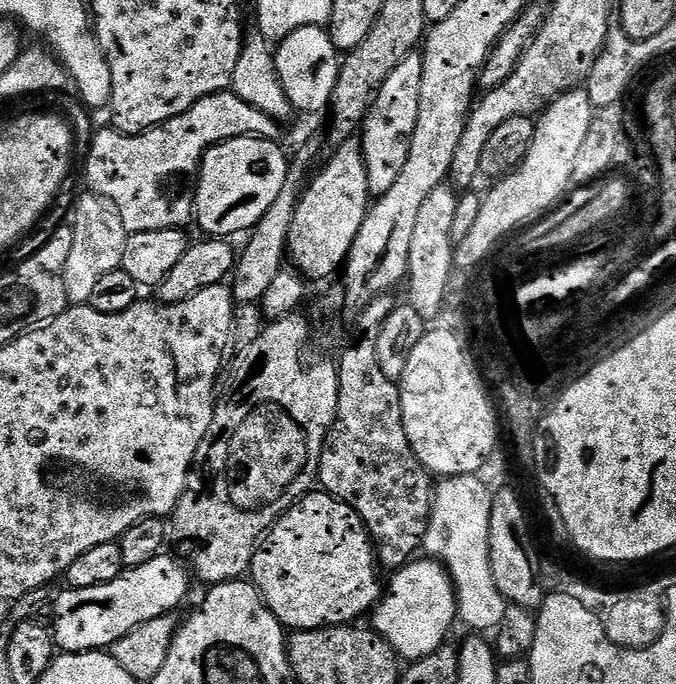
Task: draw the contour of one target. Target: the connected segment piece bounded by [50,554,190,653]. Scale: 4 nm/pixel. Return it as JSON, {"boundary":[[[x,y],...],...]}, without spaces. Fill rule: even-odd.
{"boundary":[[[161,554],[150,562],[146,562],[146,566],[138,566],[121,572],[120,576],[114,578],[114,582],[109,584],[64,590],[64,593],[56,600],[56,609],[52,612],[52,624],[50,623],[50,631],[56,641],[57,649],[61,653],[111,649],[112,644],[118,642],[126,634],[130,634],[130,630],[159,616],[175,613],[177,611],[175,608],[183,602],[184,595],[188,592],[188,580],[190,581],[189,573],[179,559],[168,554]]]}

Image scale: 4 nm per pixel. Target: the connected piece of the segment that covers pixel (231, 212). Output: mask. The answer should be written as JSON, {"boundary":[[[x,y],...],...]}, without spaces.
{"boundary":[[[239,136],[233,140],[227,140],[221,144],[216,144],[204,156],[203,162],[200,164],[200,171],[194,181],[194,220],[195,223],[200,223],[200,228],[212,238],[232,238],[235,232],[247,233],[249,230],[255,228],[258,221],[264,217],[266,210],[270,210],[270,206],[274,206],[274,198],[278,198],[278,194],[282,191],[282,182],[286,182],[286,174],[288,173],[289,157],[284,156],[284,152],[280,149],[281,145],[274,140],[261,140],[259,136]]]}

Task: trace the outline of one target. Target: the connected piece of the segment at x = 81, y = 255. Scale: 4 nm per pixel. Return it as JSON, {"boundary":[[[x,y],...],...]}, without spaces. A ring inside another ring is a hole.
{"boundary":[[[87,194],[76,204],[76,221],[70,224],[74,234],[74,246],[70,246],[70,258],[64,263],[64,285],[69,305],[88,304],[94,285],[122,265],[122,254],[126,254],[126,242],[130,233],[124,228],[118,210],[103,196]]]}

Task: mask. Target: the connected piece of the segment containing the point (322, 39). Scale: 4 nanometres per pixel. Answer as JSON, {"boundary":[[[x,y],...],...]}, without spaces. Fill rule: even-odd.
{"boundary":[[[323,27],[294,30],[294,34],[279,41],[275,54],[278,78],[293,109],[297,113],[320,111],[323,113],[331,105],[334,82],[338,82],[342,63],[341,53],[336,51],[327,31]]]}

